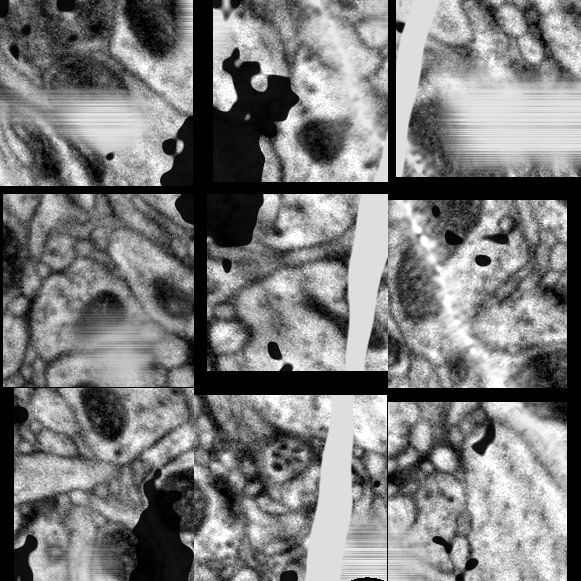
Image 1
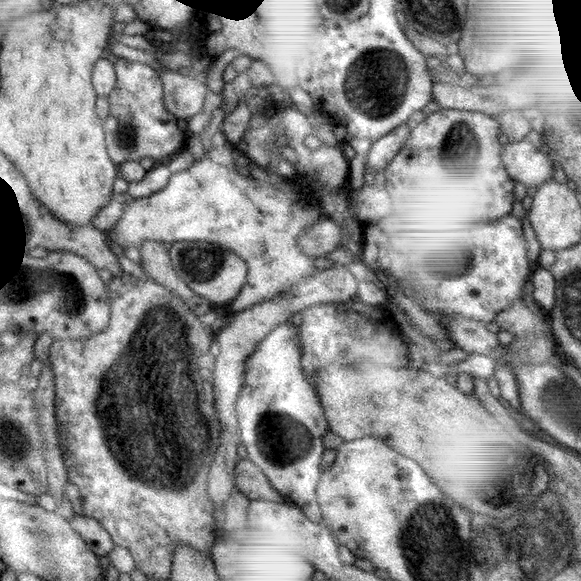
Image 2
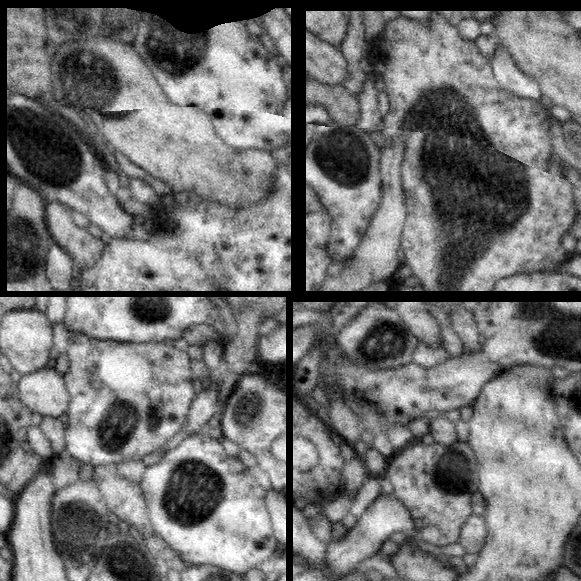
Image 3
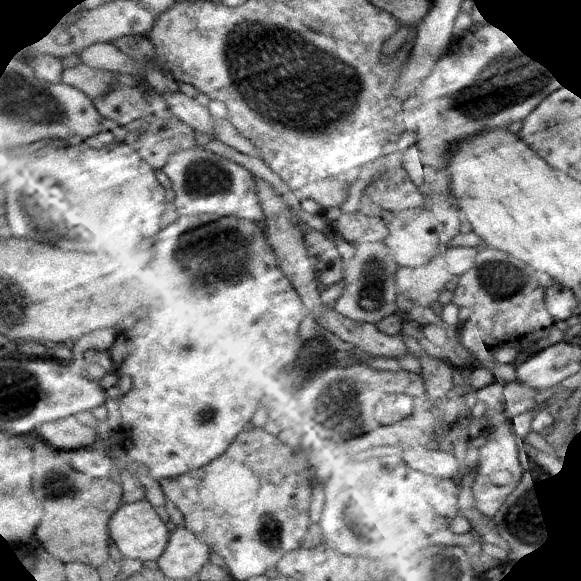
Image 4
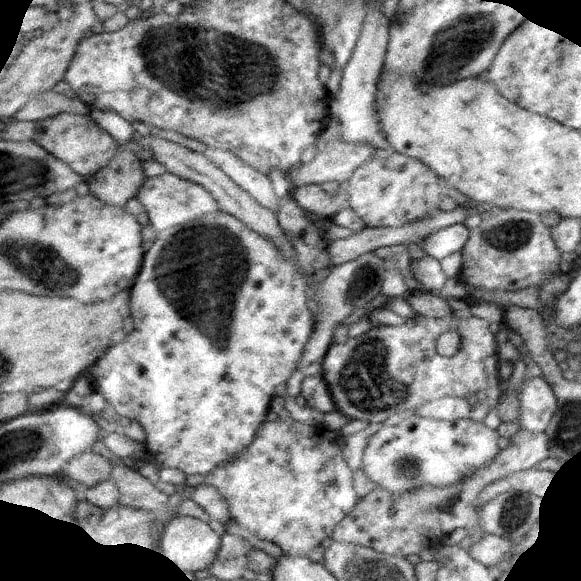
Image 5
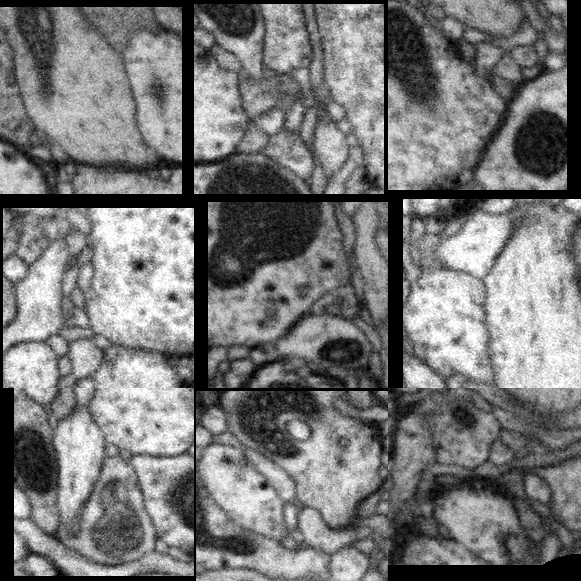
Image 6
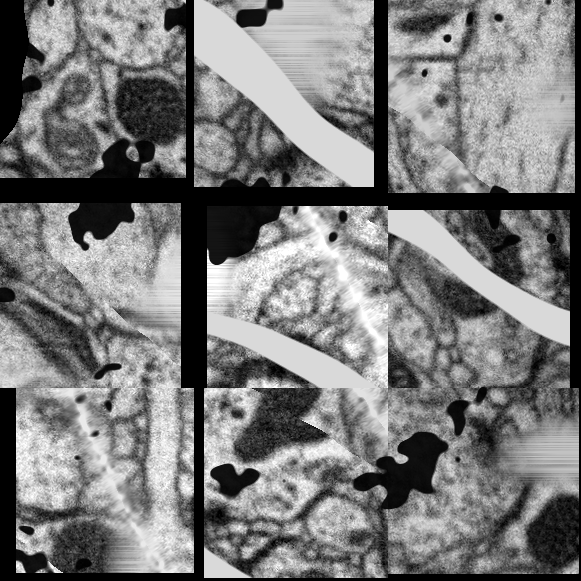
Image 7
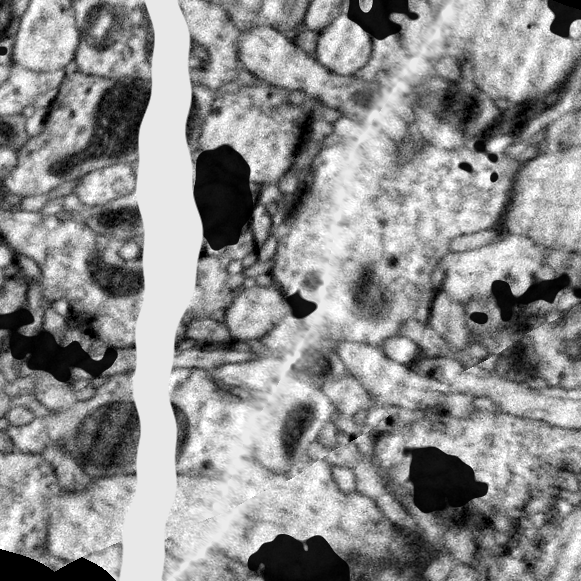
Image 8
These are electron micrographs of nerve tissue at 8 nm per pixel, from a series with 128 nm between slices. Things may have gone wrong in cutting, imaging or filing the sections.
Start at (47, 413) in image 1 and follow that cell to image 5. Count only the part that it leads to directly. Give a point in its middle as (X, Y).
(231, 563)

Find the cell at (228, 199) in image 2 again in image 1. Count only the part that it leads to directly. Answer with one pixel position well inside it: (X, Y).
(307, 347)

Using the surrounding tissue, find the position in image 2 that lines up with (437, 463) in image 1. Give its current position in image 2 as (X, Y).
(133, 161)

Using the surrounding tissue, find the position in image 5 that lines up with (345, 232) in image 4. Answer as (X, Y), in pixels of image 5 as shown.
(323, 210)

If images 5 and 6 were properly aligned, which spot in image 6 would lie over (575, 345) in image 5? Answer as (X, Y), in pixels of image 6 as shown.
(414, 536)

